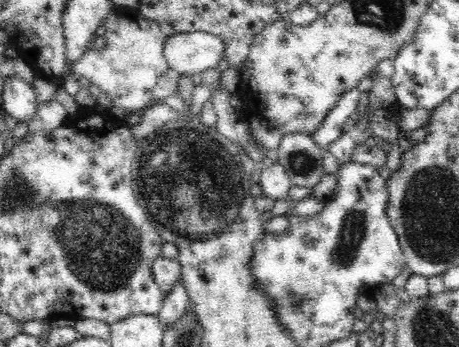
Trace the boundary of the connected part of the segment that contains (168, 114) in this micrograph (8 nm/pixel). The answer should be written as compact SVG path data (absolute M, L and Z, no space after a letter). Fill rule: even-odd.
M155 102L145 109L139 122L132 126L132 137L141 142L143 138L147 138L163 124L183 117L187 117L187 115L175 111L164 102Z

